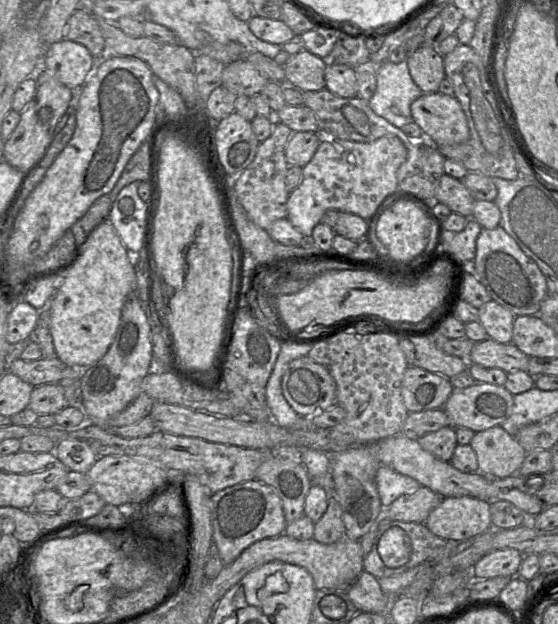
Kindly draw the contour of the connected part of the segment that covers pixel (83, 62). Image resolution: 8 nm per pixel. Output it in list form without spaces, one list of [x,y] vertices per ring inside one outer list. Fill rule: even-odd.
[[[64,38],[47,47],[43,68],[71,90],[86,82],[95,58],[84,45]]]

